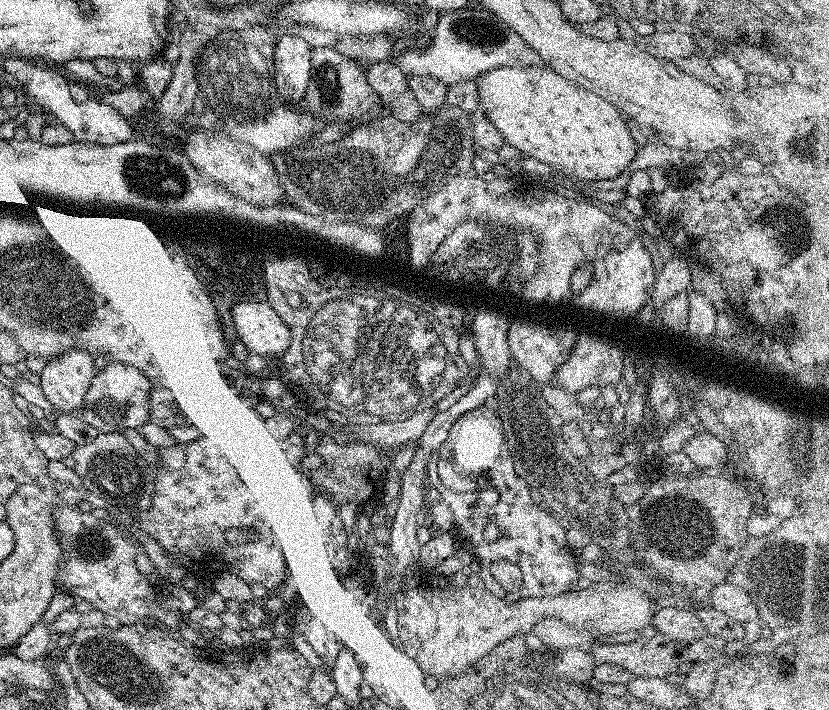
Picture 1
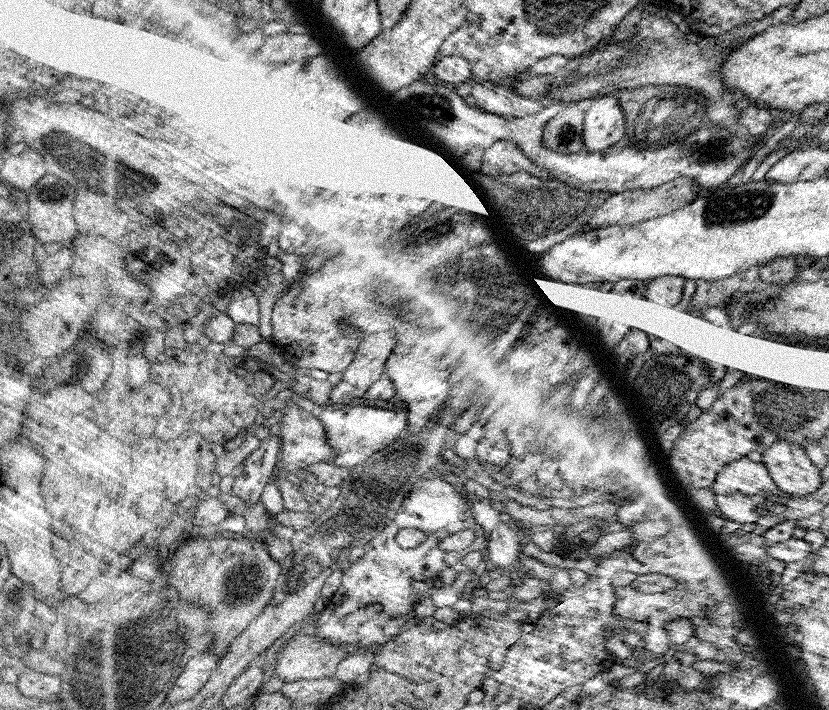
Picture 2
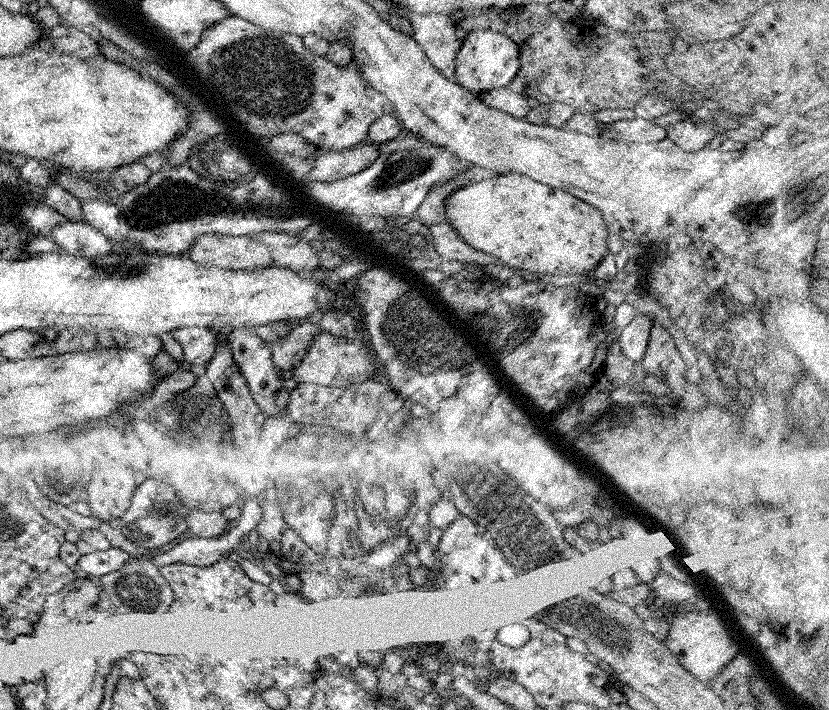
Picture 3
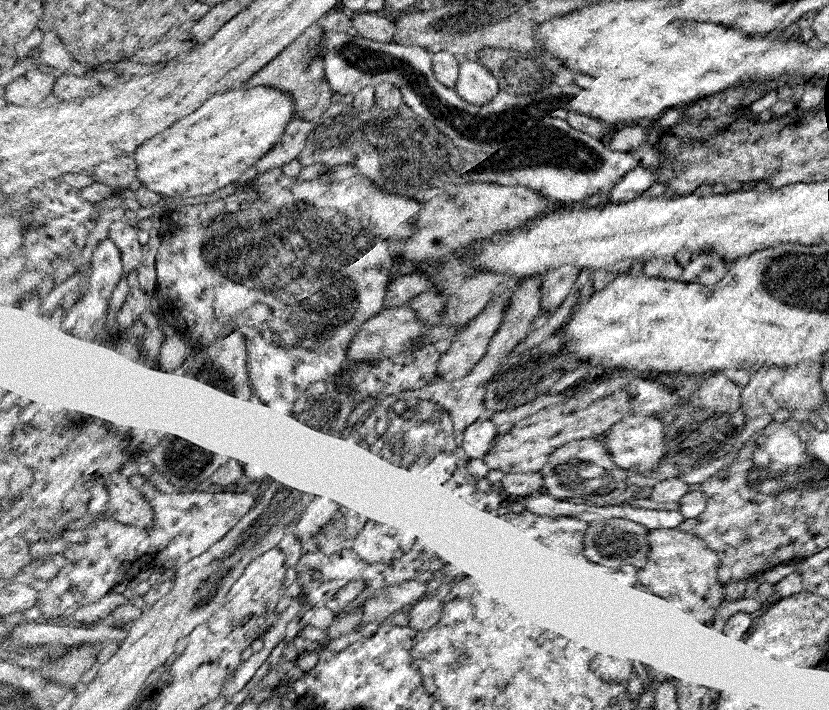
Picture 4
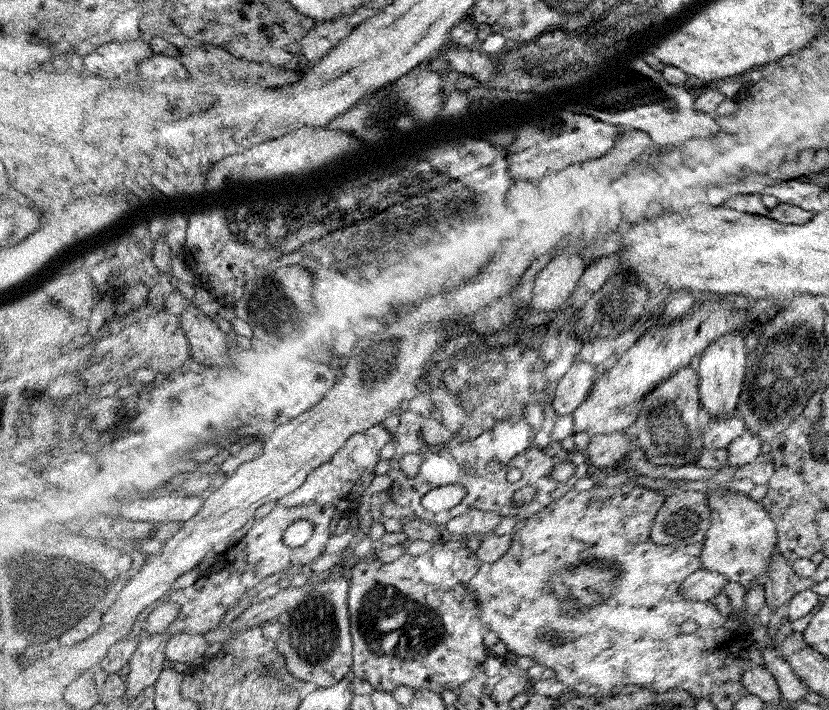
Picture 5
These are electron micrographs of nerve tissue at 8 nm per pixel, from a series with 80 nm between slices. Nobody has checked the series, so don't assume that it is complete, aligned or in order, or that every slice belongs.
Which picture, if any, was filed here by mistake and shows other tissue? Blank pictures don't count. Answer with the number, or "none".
none

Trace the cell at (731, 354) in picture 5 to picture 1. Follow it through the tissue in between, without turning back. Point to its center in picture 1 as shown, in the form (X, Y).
(64, 379)

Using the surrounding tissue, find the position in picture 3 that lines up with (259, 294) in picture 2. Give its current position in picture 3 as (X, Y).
(624, 325)

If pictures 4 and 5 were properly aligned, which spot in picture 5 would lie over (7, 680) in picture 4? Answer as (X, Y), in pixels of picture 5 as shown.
(62, 552)

